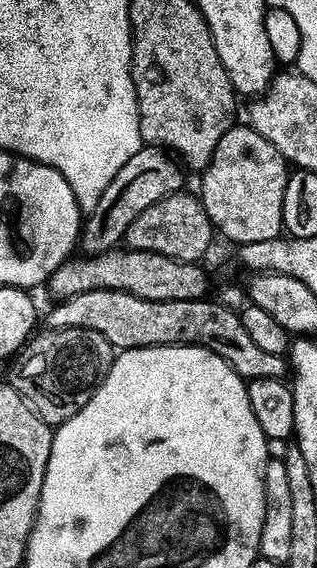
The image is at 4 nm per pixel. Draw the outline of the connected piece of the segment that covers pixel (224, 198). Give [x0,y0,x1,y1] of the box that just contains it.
[198,124,290,246]

